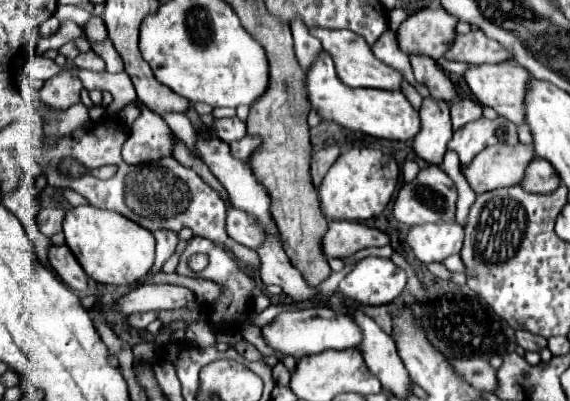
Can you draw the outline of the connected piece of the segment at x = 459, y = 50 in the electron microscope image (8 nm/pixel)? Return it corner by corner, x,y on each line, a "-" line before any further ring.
473,30
469,34
455,34
451,48
445,54
445,60
469,62
469,64
497,64
509,60
511,54
499,46
499,42

